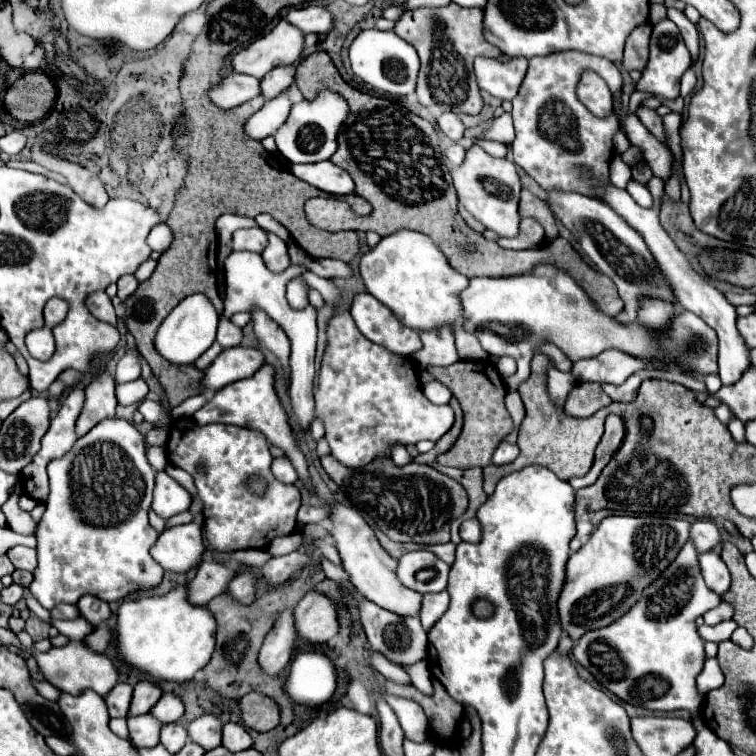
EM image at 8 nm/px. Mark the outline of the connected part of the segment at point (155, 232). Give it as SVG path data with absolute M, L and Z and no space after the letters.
M159 223L157 227L151 229L151 233L149 233L149 237L147 237L147 243L149 243L149 247L151 247L153 251L163 253L163 251L169 247L171 237L173 237L173 235L169 233L167 225L165 225L165 223Z

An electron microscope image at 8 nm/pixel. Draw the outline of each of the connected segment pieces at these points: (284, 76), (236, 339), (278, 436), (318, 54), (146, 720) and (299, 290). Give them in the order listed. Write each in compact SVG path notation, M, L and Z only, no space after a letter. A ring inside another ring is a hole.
M277 67L261 79L261 95L265 99L273 99L277 97L277 93L285 91L291 83L293 83L293 69L289 71L287 67Z
M223 315L219 317L219 329L217 329L217 343L223 349L229 347L237 347L241 343L241 329L237 329L237 325L233 325L229 319L225 319Z
M263 365L253 377L247 377L247 379L239 379L235 383L229 383L227 387L219 389L211 401L207 401L195 415L193 419L199 423L199 425L205 425L205 423L213 423L211 419L219 419L223 425L237 425L237 427L247 427L247 429L255 429L259 433L265 435L265 439L269 441L269 445L275 445L279 449L283 449L287 453L287 457L293 461L293 467L299 475L299 479L303 481L303 487L311 493L311 495L317 495L317 489L311 481L311 475L309 475L309 465L307 465L307 459L303 457L303 453L297 449L295 445L295 439L293 439L293 433L291 433L291 427L287 423L287 415L275 395L275 389L273 389L273 369L269 365Z
M315 51L303 61L299 61L295 69L295 83L305 99L313 99L317 91L329 89L343 95L345 101L349 103L351 113L345 125L341 127L341 133L337 139L339 149L329 161L345 169L355 183L355 195L367 199L373 205L373 213L369 217L355 217L349 221L311 221L311 225L323 231L363 227L359 231L375 231L381 237L395 233L399 229L421 231L423 235L431 237L431 241L443 251L449 265L457 273L469 279L525 275L533 267L541 263L549 263L569 273L583 287L583 291L597 305L597 309L601 309L605 315L615 317L623 309L623 301L613 281L607 275L599 273L597 269L591 269L575 253L575 249L571 249L567 239L557 237L555 241L545 243L541 249L537 247L527 251L509 251L499 247L495 241L485 239L483 233L473 231L457 211L457 195L451 183L451 175L439 151L437 131L429 121L413 115L405 107L385 97L371 97L347 85L325 51ZM415 197L419 197L421 201L415 201ZM425 197L435 197L435 199L425 199Z
M141 715L141 717L129 717L127 719L129 725L129 741L137 747L137 749L151 749L159 743L159 731L161 731L161 723L153 721L153 717L149 715Z
M299 277L289 281L289 285L287 285L287 301L289 301L291 309L305 309L309 305L309 301L307 301L307 285Z

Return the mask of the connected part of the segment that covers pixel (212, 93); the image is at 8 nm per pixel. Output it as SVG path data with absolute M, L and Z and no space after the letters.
M231 73L209 89L209 101L219 109L233 109L259 95L259 79Z

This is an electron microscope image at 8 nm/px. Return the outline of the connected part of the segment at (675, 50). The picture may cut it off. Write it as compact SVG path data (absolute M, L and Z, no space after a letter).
M663 19L657 25L653 25L651 43L649 43L649 61L641 73L641 79L637 81L637 89L647 91L651 95L675 99L679 95L679 79L689 69L689 65L691 65L691 55L689 55L685 43L681 39L677 25L669 19Z

